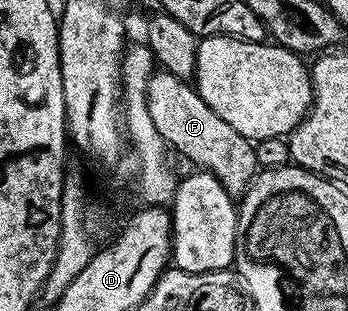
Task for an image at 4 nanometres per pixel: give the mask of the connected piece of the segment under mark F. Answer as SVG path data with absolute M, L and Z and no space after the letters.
M160 69L152 74L147 89L147 107L149 116L153 116L153 128L157 128L157 132L172 151L176 150L177 153L184 154L195 165L192 167L209 172L232 196L242 196L251 187L251 181L255 179L256 173L260 169L255 155L255 143L251 139L241 136L241 132L237 132L237 128L225 124L225 120L221 120L221 116L217 116L217 112L213 112L213 108L209 108L209 104L205 104L205 100L201 100L198 90L188 79L178 78L165 69Z

